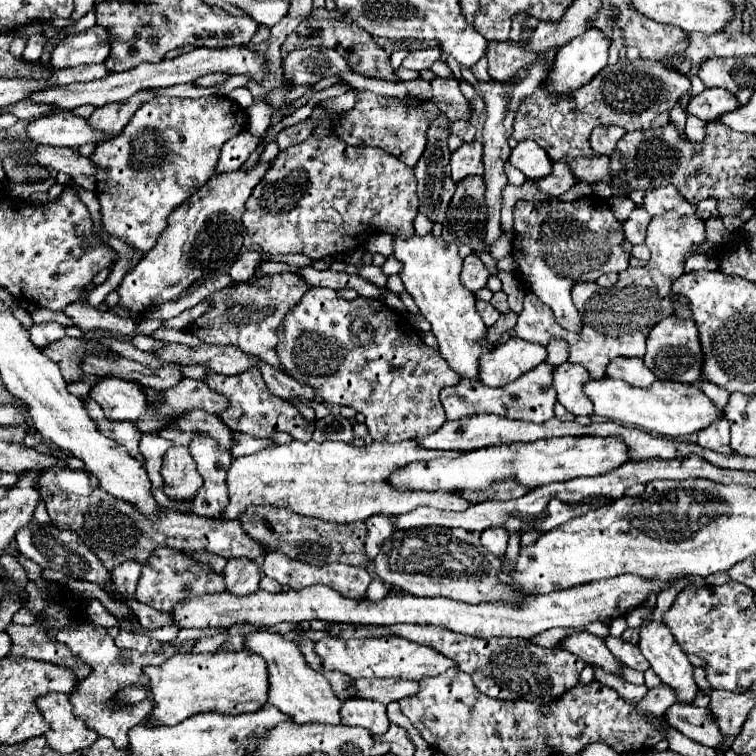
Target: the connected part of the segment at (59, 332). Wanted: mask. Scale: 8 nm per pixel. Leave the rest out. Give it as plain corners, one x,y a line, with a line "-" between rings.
45,322
45,324
35,324
33,328
29,328
29,336
31,342
35,342
35,346
45,348
55,340
65,338
65,326
57,324
57,322

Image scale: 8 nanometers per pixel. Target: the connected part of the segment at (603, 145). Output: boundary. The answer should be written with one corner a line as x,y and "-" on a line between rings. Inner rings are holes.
597,126
591,134
591,146
597,154
609,156
611,152
615,152
615,146
623,134
625,130
621,126

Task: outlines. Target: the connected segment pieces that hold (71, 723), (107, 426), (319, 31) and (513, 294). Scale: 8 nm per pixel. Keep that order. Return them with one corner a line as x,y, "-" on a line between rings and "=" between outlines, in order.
47,694
37,700
37,706
45,720
51,724
51,730
45,732
47,744
61,754
89,748
99,736
95,730
87,728
81,718
73,714
67,694
=
91,398
85,400
85,408
87,408
87,414
99,424
101,434
105,434
107,438
125,446
133,458
139,458
139,462
145,462
141,452
139,452
139,446
137,446
141,440
141,434
139,434
135,422
111,422
109,418
103,416
103,410
=
303,20
293,34
283,42
283,54
289,54
291,50
297,48
307,48
307,46
325,46
325,48
335,48
357,74
363,74
367,78
377,78
377,80
389,80
397,82
395,70
389,64
389,54
373,40
371,34
367,34
363,28
351,22
337,22
337,20
=
497,272
499,280
503,282
503,292
509,296
509,306
513,312
521,312
523,310
523,296
525,296
525,286
511,274
511,272

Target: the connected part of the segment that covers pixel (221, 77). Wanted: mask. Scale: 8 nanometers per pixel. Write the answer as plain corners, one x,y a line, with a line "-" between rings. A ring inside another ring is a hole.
207,74
203,78
199,78
195,84
197,86
217,86
217,84
223,84
229,76
227,74

